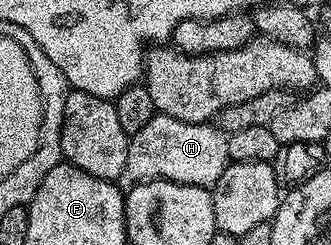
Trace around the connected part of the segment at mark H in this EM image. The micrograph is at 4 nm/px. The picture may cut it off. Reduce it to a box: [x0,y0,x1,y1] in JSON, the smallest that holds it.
[124,113,229,189]

